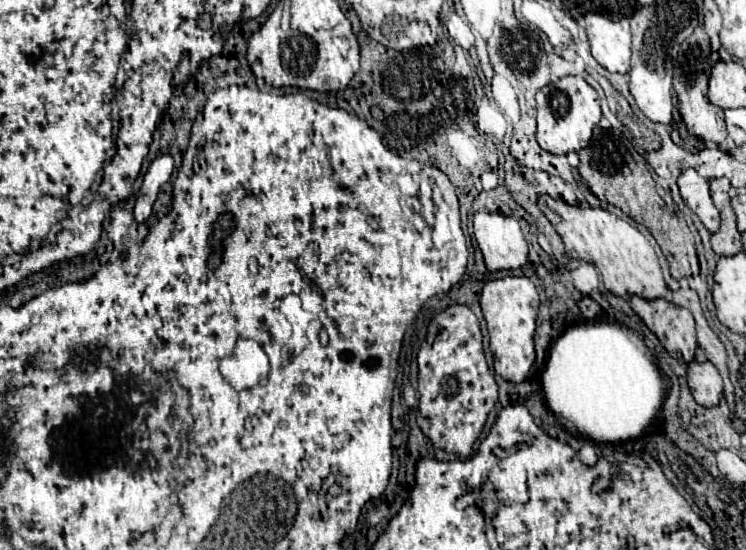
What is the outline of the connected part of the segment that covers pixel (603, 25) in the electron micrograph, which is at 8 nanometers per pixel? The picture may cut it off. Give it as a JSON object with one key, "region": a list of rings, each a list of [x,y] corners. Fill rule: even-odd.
{"region":[[[597,13],[585,15],[587,37],[591,43],[593,57],[609,71],[609,73],[627,73],[631,59],[631,31],[629,19],[621,17],[619,21],[611,21]]]}

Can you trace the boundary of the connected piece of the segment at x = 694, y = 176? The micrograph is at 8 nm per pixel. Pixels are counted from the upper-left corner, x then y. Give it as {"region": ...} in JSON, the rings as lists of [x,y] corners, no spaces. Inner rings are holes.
{"region":[[[685,169],[677,179],[683,201],[701,219],[701,223],[713,233],[719,227],[719,211],[709,195],[709,179],[701,177],[695,169]]]}

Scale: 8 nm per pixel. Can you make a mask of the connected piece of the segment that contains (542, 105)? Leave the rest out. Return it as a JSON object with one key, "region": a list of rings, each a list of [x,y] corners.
{"region":[[[577,75],[563,77],[547,87],[539,89],[537,95],[537,141],[539,145],[555,155],[565,155],[587,147],[593,127],[601,119],[601,105],[597,91]]]}

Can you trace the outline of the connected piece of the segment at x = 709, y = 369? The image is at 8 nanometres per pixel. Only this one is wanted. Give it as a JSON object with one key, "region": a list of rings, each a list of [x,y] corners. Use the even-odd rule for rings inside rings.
{"region":[[[691,361],[687,363],[687,383],[691,395],[703,407],[713,407],[723,395],[723,381],[717,367],[709,361]]]}

